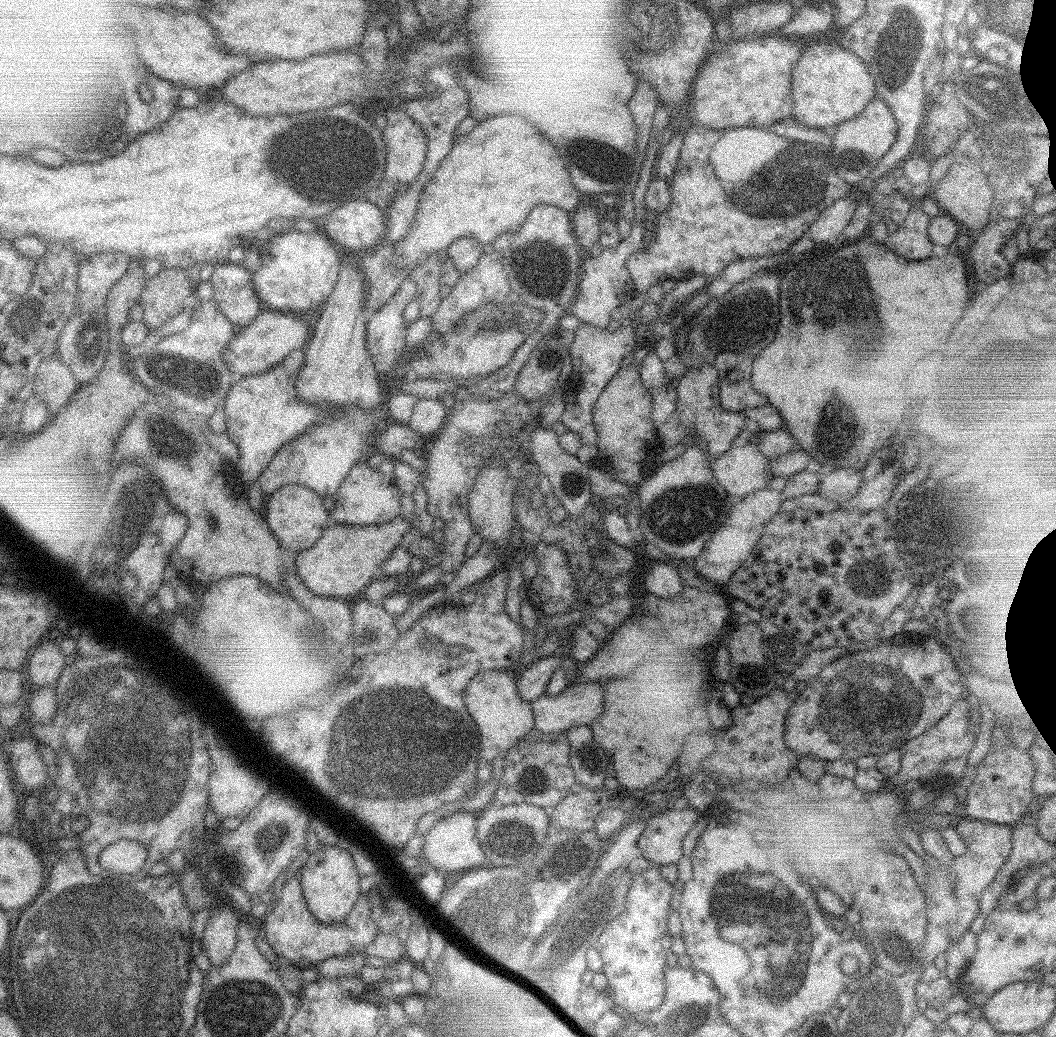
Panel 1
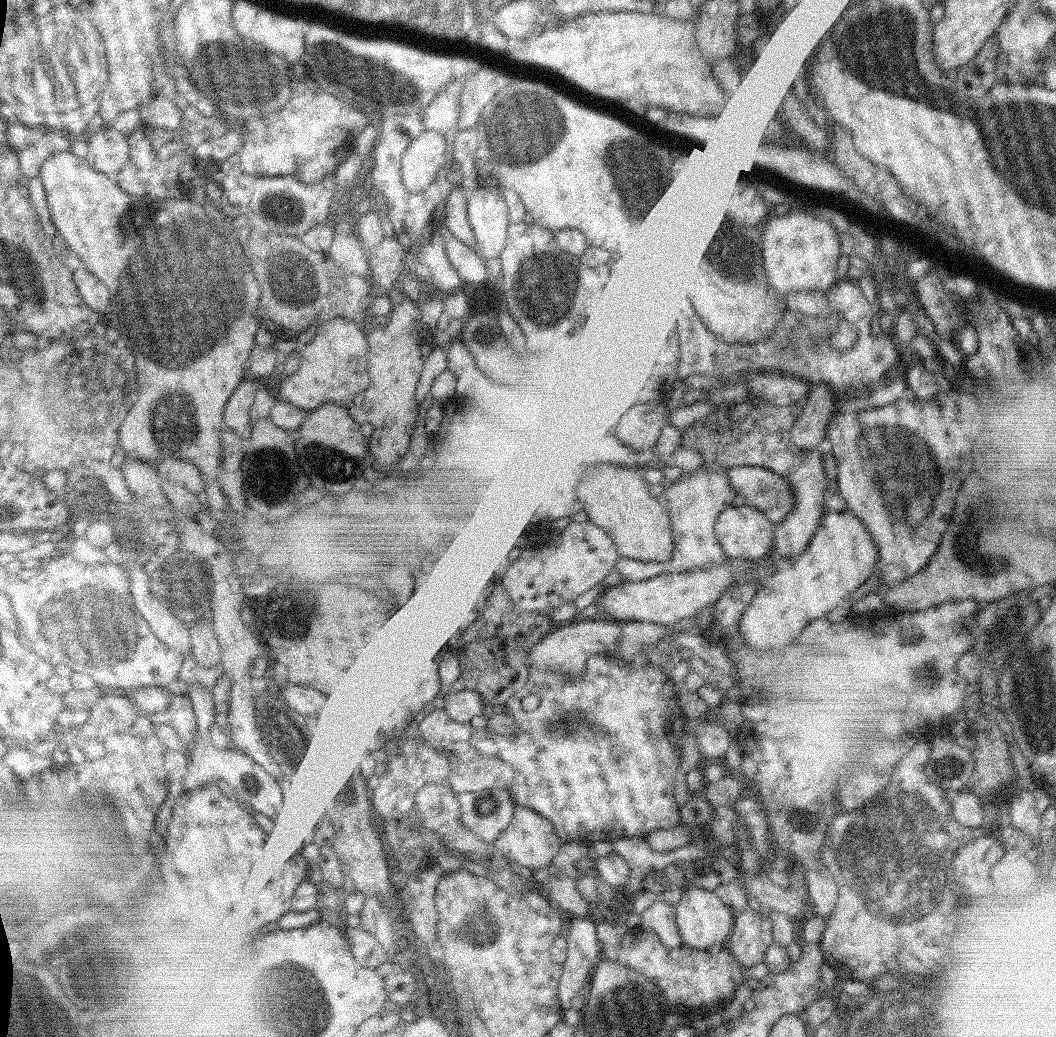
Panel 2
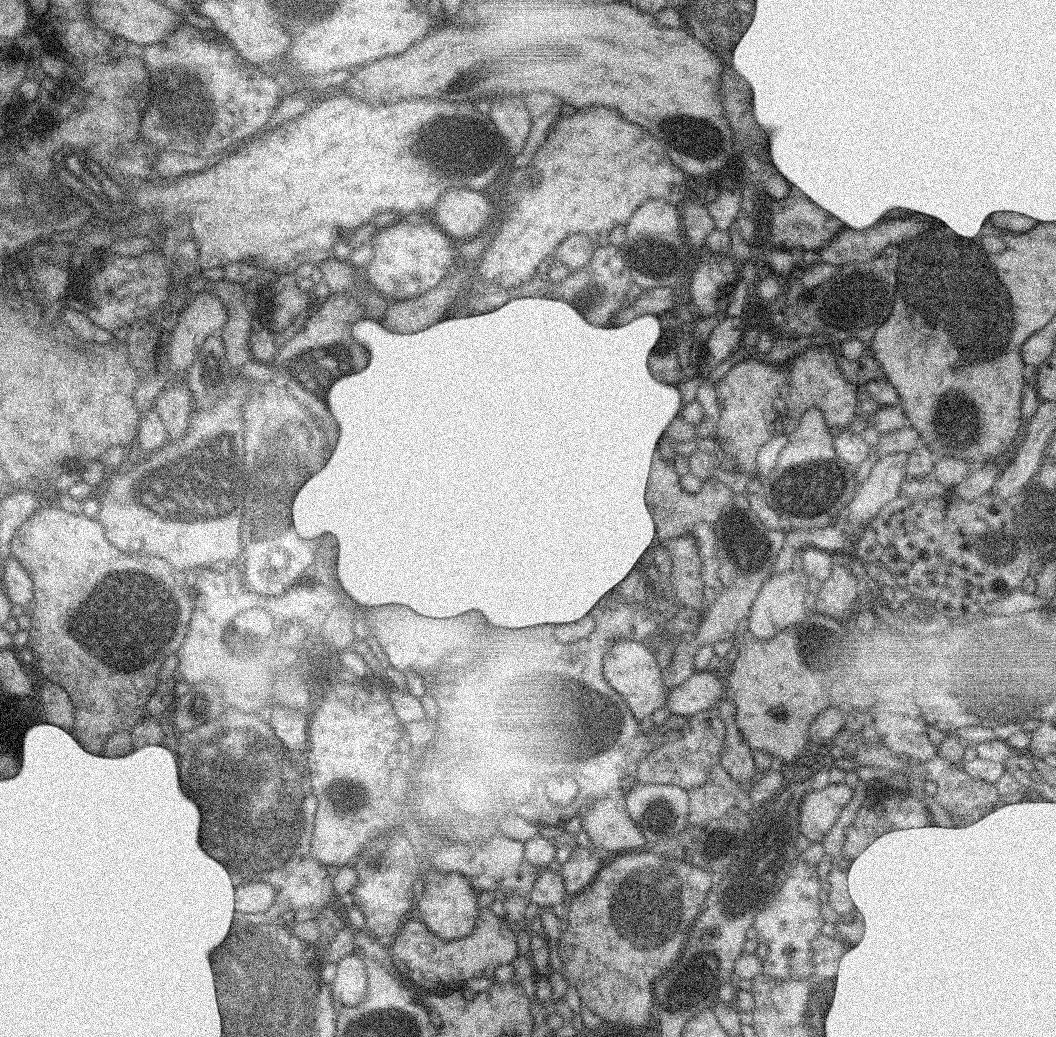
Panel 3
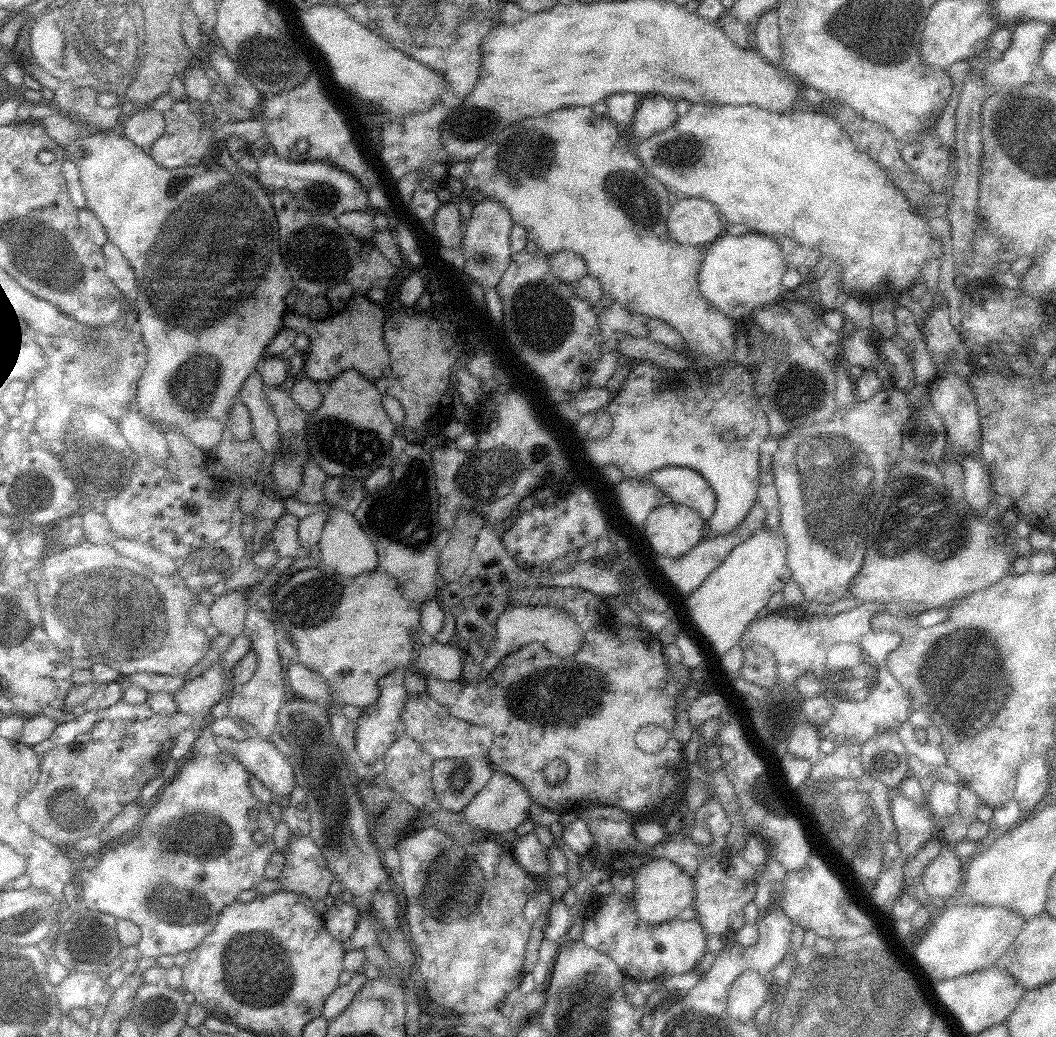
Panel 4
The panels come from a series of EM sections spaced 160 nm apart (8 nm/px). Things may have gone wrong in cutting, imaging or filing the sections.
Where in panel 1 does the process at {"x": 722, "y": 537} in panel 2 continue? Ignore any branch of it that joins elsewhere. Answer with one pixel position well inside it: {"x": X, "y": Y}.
{"x": 295, "y": 515}

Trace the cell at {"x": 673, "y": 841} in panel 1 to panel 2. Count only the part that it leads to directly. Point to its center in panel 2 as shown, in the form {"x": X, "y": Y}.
{"x": 251, "y": 784}

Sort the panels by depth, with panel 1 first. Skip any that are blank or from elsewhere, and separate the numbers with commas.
1, 3, 4, 2

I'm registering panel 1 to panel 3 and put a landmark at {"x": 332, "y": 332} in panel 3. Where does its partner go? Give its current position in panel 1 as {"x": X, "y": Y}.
{"x": 211, "y": 334}

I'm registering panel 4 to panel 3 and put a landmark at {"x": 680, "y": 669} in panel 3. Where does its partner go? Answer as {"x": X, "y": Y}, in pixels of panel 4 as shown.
{"x": 455, "y": 635}

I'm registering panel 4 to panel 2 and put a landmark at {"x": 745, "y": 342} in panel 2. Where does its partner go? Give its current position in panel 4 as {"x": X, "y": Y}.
{"x": 678, "y": 343}

